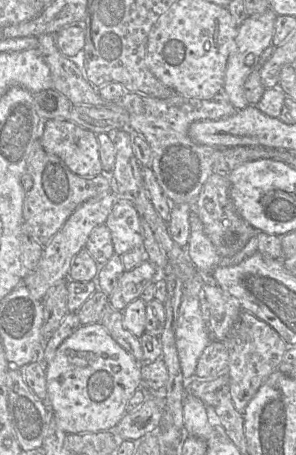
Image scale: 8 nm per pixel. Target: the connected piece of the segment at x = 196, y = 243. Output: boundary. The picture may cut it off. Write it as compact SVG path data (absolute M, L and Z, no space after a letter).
M191 206L190 235L187 244L187 253L198 271L212 273L218 266L233 266L257 252L258 232L252 236L247 244L233 256L220 256L211 240L204 231L203 223Z

